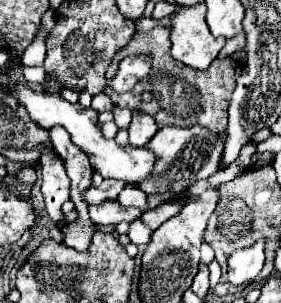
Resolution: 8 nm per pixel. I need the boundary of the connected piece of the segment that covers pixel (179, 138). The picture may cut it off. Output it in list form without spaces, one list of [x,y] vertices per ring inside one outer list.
[[[169,126],[169,128],[159,128],[157,134],[145,144],[147,150],[155,154],[155,164],[151,170],[151,176],[147,176],[143,182],[137,184],[147,196],[155,194],[165,194],[165,192],[183,192],[191,182],[209,178],[217,168],[219,168],[219,158],[223,144],[217,134],[209,132],[207,128],[193,126],[193,128],[179,128],[179,126]]]

